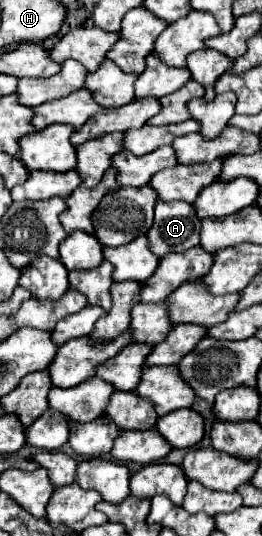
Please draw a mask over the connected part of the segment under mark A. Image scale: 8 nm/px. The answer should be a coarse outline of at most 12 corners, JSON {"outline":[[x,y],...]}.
{"outline":[[182,200],[156,202],[146,234],[162,258],[200,244],[200,220]]}

